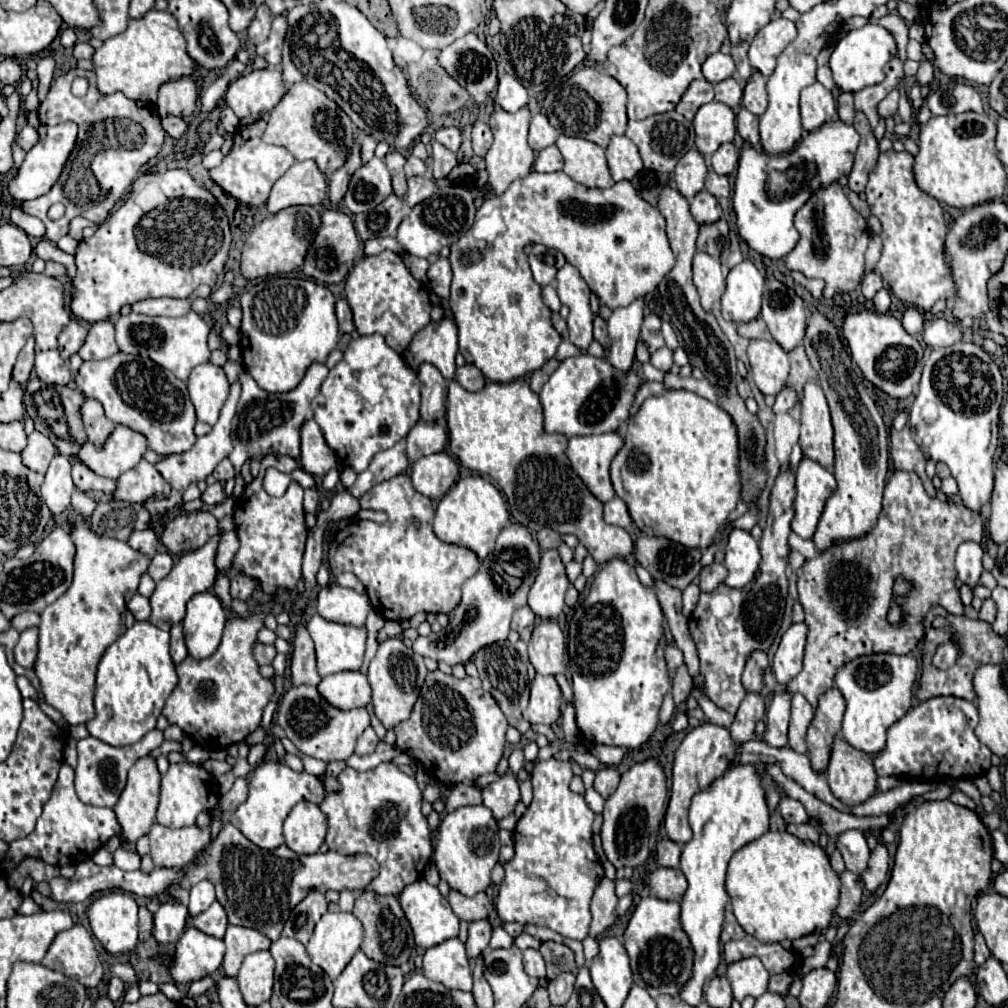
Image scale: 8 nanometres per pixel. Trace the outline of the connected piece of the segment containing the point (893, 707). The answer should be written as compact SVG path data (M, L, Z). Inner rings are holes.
M871 654L855 658L835 674L835 686L847 702L843 716L843 738L857 750L879 754L887 742L887 730L913 706L917 662L913 656Z

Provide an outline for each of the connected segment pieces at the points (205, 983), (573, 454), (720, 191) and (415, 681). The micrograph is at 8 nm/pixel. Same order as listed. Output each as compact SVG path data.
M207 976L207 978L201 978L201 980L193 982L193 984L189 986L189 992L187 992L187 996L185 996L185 1000L183 1000L183 1002L187 1002L189 1006L195 1006L195 998L197 998L197 996L201 996L201 994L205 994L211 986L215 986L213 976Z
M617 432L569 438L565 454L571 462L571 468L585 482L589 492L601 502L607 502L615 496L609 480L609 464L621 446L623 438Z
M709 170L707 180L705 180L705 190L707 190L709 194L713 194L715 198L727 198L731 186L729 186L727 176L719 176L719 174L715 174L713 170Z
M387 638L379 644L379 650L375 658L369 664L369 684L373 688L373 698L375 698L375 716L381 720L381 724L389 730L395 728L399 722L407 720L413 704L419 698L419 690L425 682L427 668L423 662L423 656L415 654L411 648L407 648L401 638Z

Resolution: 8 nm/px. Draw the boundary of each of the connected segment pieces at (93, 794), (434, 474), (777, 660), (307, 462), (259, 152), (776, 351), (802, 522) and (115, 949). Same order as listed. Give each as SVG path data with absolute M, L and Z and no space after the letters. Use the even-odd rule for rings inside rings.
M151 730L133 746L123 746L123 748L113 748L93 736L77 740L79 762L75 768L75 790L79 800L91 806L115 806L121 790L125 788L127 772L133 766L133 762L137 762L141 756L147 756L153 748L159 748L161 744L163 744L163 732L159 730Z
M445 452L419 458L411 466L413 486L427 498L443 498L447 490L455 484L457 476L459 476L459 466Z
M805 622L791 624L789 630L783 634L781 644L773 658L773 672L779 686L787 686L801 672L805 638L807 638Z
M315 420L305 422L305 426L301 428L301 446L303 446L303 452L299 458L301 468L313 476L325 476L329 470L341 464L337 454L329 448Z
M257 120L251 126L245 126L243 132L237 132L235 134L233 150L223 158L223 162L217 168L211 168L209 170L211 180L219 188L223 188L223 192L227 192L237 202L249 206L251 210L261 208L265 204L273 182L277 178L281 178L295 164L295 158L285 148L281 148L281 146L267 146L261 140L263 130L265 130L265 120ZM247 130L251 130L251 136L249 138L245 138Z
M751 340L747 354L749 354L755 386L765 396L779 394L785 388L789 376L787 352L777 342Z
M803 458L795 468L797 474L797 498L795 498L795 518L791 528L801 538L813 538L817 522L823 514L827 498L837 490L837 482L831 470L823 468L819 462Z
M112 890L89 906L87 916L107 952L121 954L137 946L137 902L132 894Z

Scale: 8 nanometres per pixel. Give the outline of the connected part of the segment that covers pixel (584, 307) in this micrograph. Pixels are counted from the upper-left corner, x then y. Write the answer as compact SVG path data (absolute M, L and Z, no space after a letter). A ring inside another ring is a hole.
M565 264L557 272L555 288L561 298L561 304L569 306L569 316L567 316L569 340L577 348L587 350L589 344L593 342L593 322L595 322L595 312L589 306L591 290L587 282L581 278L575 266Z

